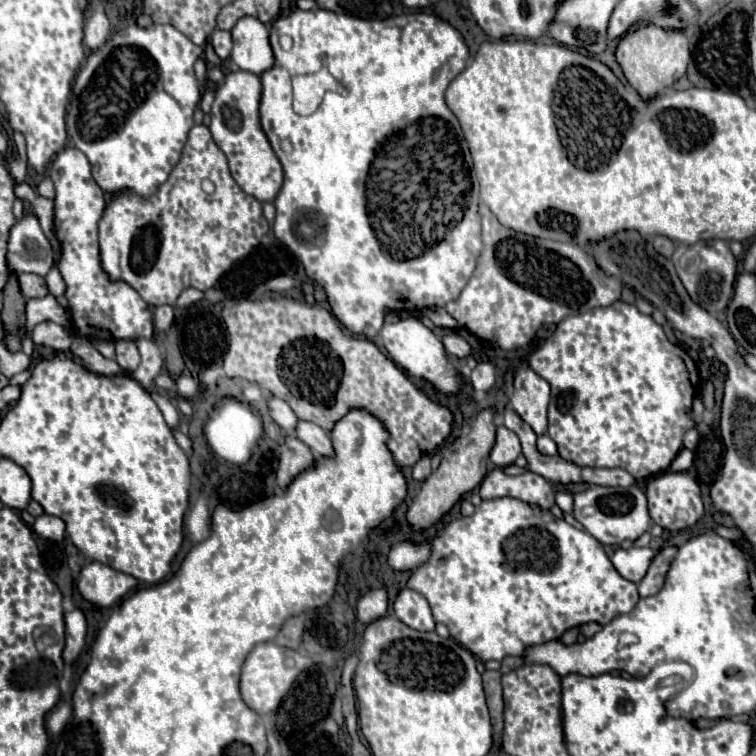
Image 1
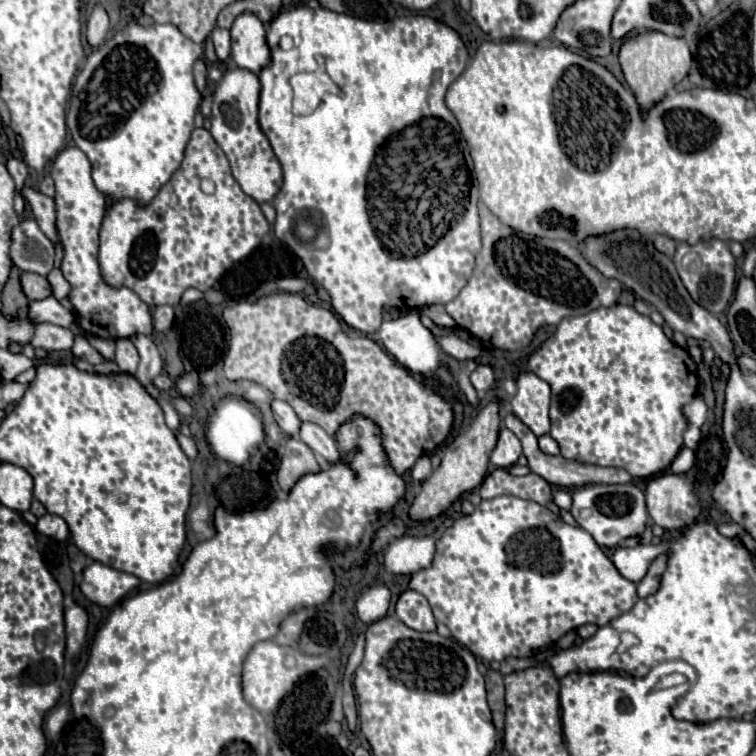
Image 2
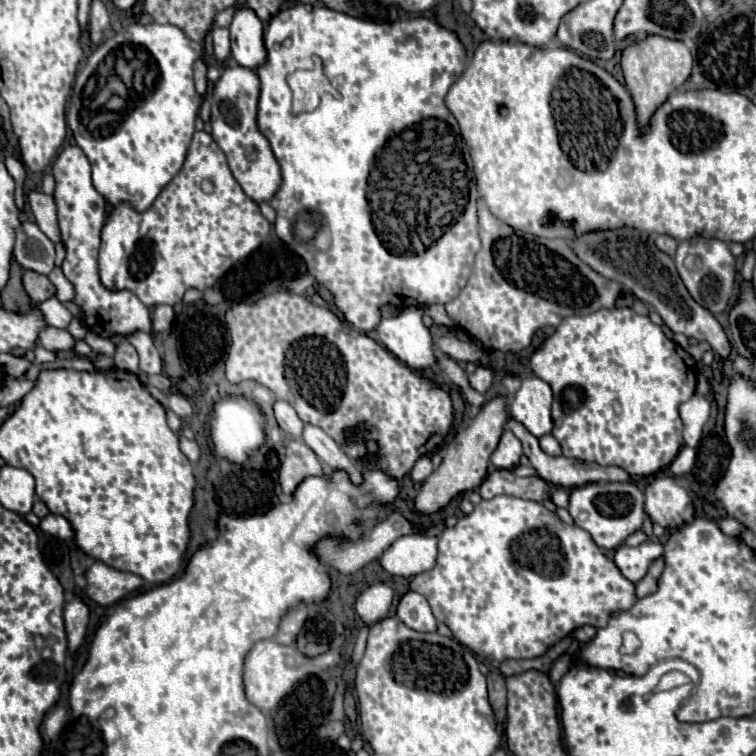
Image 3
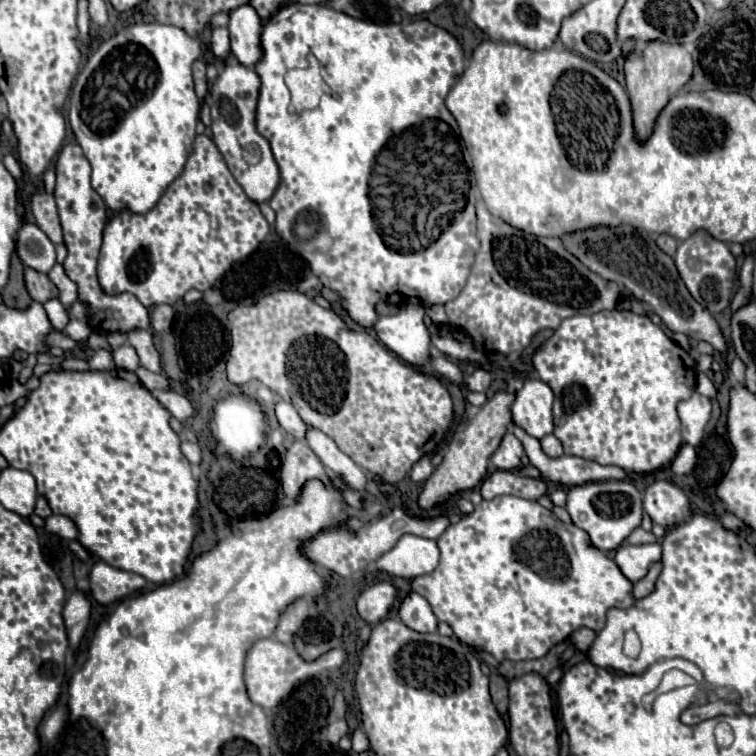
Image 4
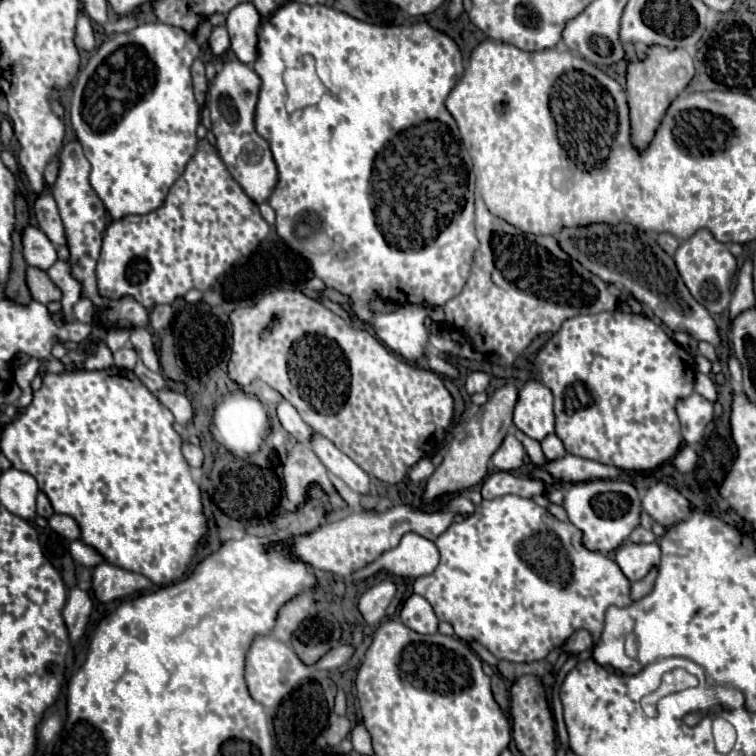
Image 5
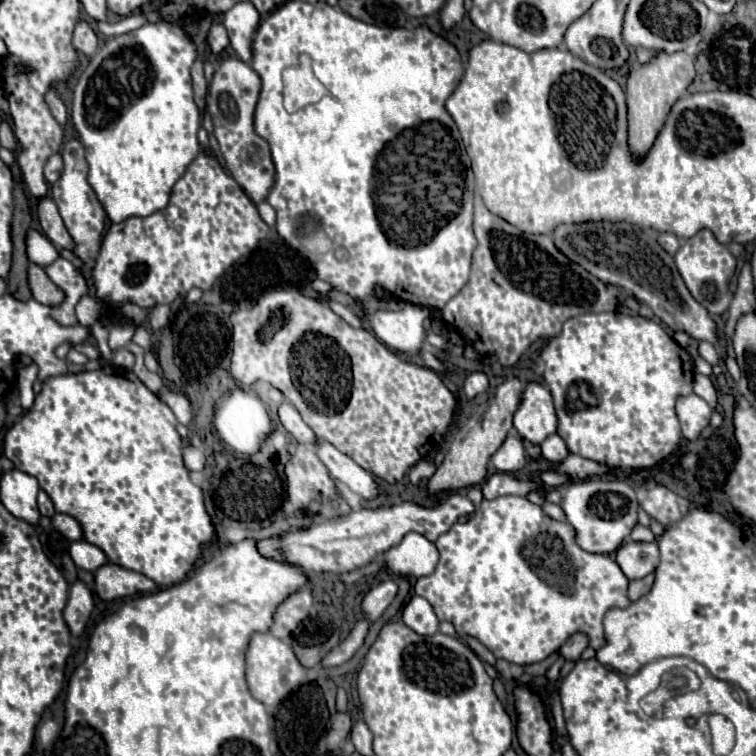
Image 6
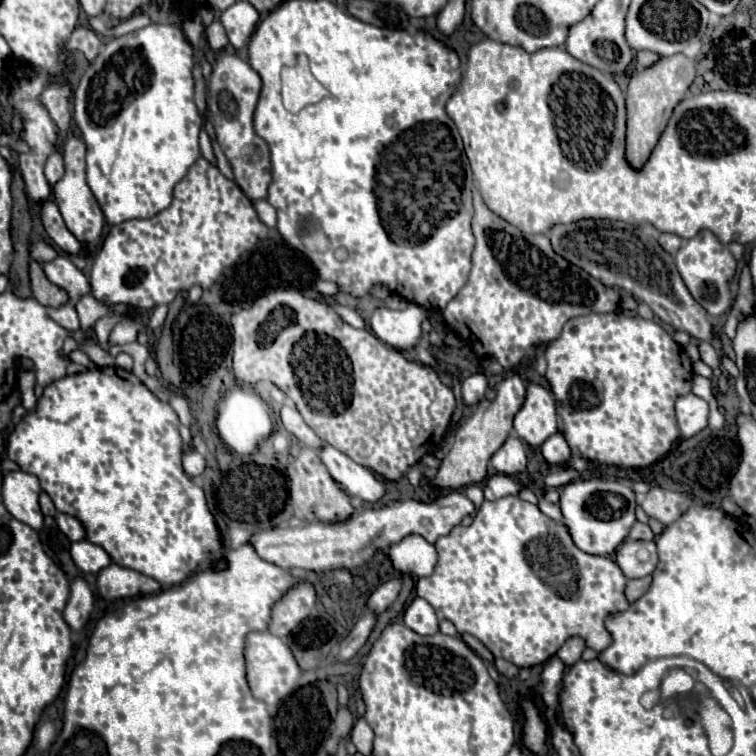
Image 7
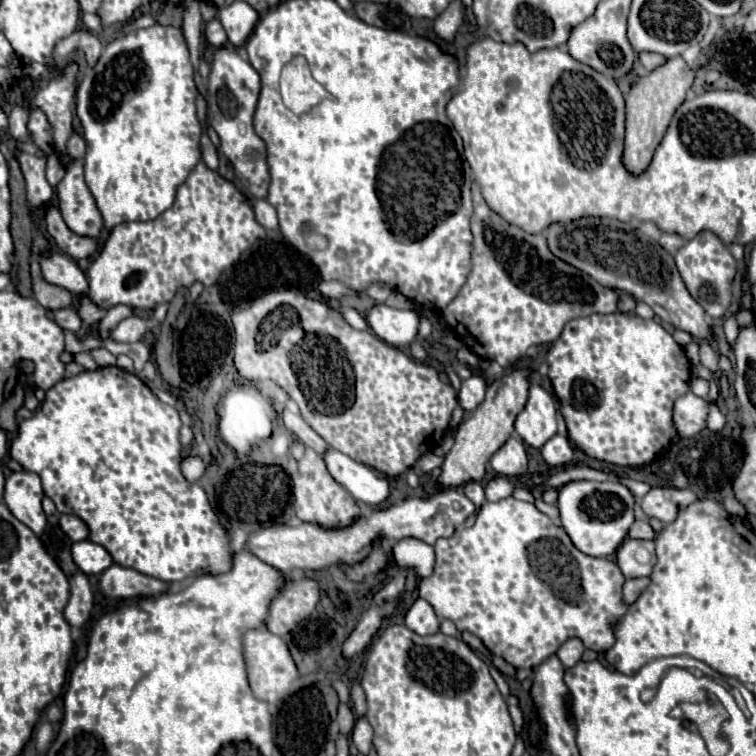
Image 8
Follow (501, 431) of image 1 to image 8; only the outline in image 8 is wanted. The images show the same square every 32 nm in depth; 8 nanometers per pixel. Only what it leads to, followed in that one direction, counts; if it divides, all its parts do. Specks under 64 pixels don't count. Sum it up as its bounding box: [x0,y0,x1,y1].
[490,436,528,476]

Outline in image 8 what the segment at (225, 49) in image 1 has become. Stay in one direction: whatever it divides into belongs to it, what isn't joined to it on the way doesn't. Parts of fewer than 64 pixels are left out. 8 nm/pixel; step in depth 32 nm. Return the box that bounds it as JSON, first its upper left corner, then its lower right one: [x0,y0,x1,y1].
[204,18,228,48]

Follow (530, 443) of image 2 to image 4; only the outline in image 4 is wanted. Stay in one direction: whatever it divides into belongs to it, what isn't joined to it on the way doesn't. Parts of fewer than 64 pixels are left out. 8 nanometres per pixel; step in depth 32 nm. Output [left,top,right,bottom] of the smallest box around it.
[510,422,628,486]

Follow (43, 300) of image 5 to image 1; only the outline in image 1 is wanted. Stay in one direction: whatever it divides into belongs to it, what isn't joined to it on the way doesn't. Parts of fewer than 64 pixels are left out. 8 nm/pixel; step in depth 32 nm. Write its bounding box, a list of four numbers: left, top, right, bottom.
[18,274,48,298]

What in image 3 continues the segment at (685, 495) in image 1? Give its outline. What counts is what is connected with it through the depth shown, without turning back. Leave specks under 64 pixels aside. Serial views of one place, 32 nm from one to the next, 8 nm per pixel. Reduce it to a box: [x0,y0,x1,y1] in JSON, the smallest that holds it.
[644,476,694,530]

